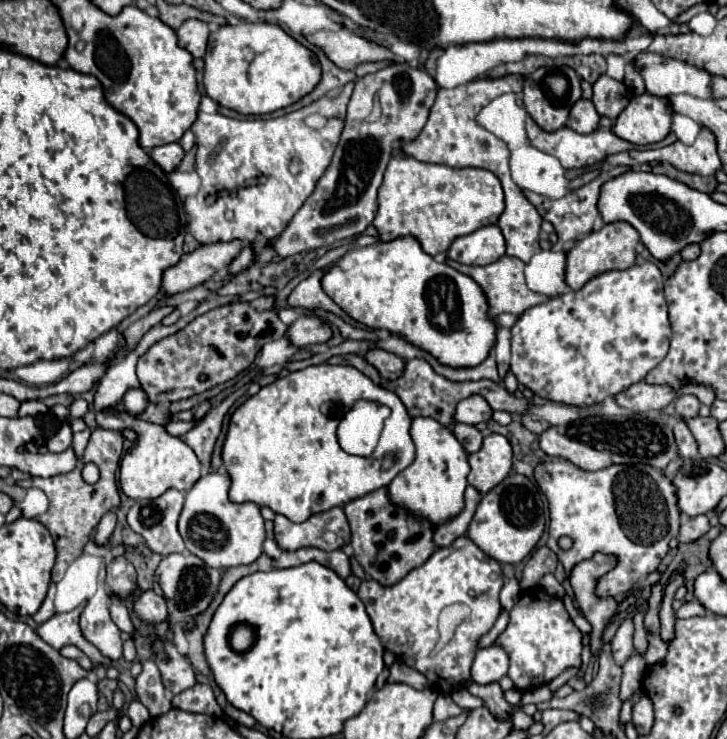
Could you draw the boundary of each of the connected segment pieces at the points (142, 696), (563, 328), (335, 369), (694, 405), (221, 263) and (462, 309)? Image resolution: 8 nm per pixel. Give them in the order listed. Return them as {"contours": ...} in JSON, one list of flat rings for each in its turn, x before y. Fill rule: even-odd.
{"contours":[[[146,660,142,664,142,672,136,678,136,694,138,694,138,700,148,708,152,718,166,714,172,708,170,700,166,698,164,686,160,680,160,672,158,672,154,660]],[[640,262,628,270,604,272,576,292,570,290,526,310,512,328,510,370,520,384,546,400,568,406,592,406,640,382,668,354,670,336,662,272,654,262]],[[318,364,290,372,288,376,264,386,256,396,248,398,230,420,222,450,222,458,228,462,228,474,232,480,230,498,232,502,254,502,258,506,268,506,292,522,304,522,312,514,326,512,334,506,344,506,364,494,370,494,372,490,378,490,380,486,388,486,414,462,416,448,410,438,410,422,412,418,408,416,402,400,392,390,374,384,354,366],[356,398,372,398,392,410,390,418,384,422,384,430,372,458,352,458,350,454,344,454,336,442,336,422,340,422,340,414,344,414]],[[682,394,676,398,676,414,680,418,694,418,698,414,698,408,700,408,700,402,694,394]],[[232,240,232,242,204,244,194,252,184,253,176,266,164,272,162,280,164,296,190,290,210,280,216,272,226,270,230,262,240,254,240,250,242,240]],[[400,236,390,242,378,242,374,246,354,248,338,258,322,276,324,292,356,322,368,328,386,328,404,336,410,344,430,352,446,366,470,368,484,362,488,350,496,342,496,326,488,316,488,306,484,306,484,294,472,278,464,278,458,270,448,264,436,262,426,254,414,236]]]}

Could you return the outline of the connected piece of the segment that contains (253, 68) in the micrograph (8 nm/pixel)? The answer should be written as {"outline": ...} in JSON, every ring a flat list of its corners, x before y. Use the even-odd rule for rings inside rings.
{"outline":[[244,22,222,26,208,38,204,56,204,88,220,106,246,116,270,114,292,106,310,94,322,78,320,62,312,62,312,52,288,36,280,26,268,22]]}

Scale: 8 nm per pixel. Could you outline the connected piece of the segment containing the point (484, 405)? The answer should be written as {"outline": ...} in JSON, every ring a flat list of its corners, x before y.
{"outline":[[472,394,458,404,454,418,456,418,456,422,474,426,480,422,488,422,492,418,492,408,480,394]]}

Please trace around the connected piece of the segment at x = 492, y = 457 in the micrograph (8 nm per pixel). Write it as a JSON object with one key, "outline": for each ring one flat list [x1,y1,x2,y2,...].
{"outline":[[502,434,484,436,480,450,468,454,468,464,468,484,486,494,512,470,512,448,508,438,504,438]]}

